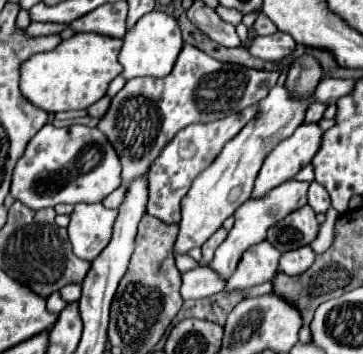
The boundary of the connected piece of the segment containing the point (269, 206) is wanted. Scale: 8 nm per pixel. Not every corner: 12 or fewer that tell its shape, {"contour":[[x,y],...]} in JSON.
{"contour":[[291,180],[235,212],[211,268],[229,278],[277,220],[307,204],[309,182]]}

